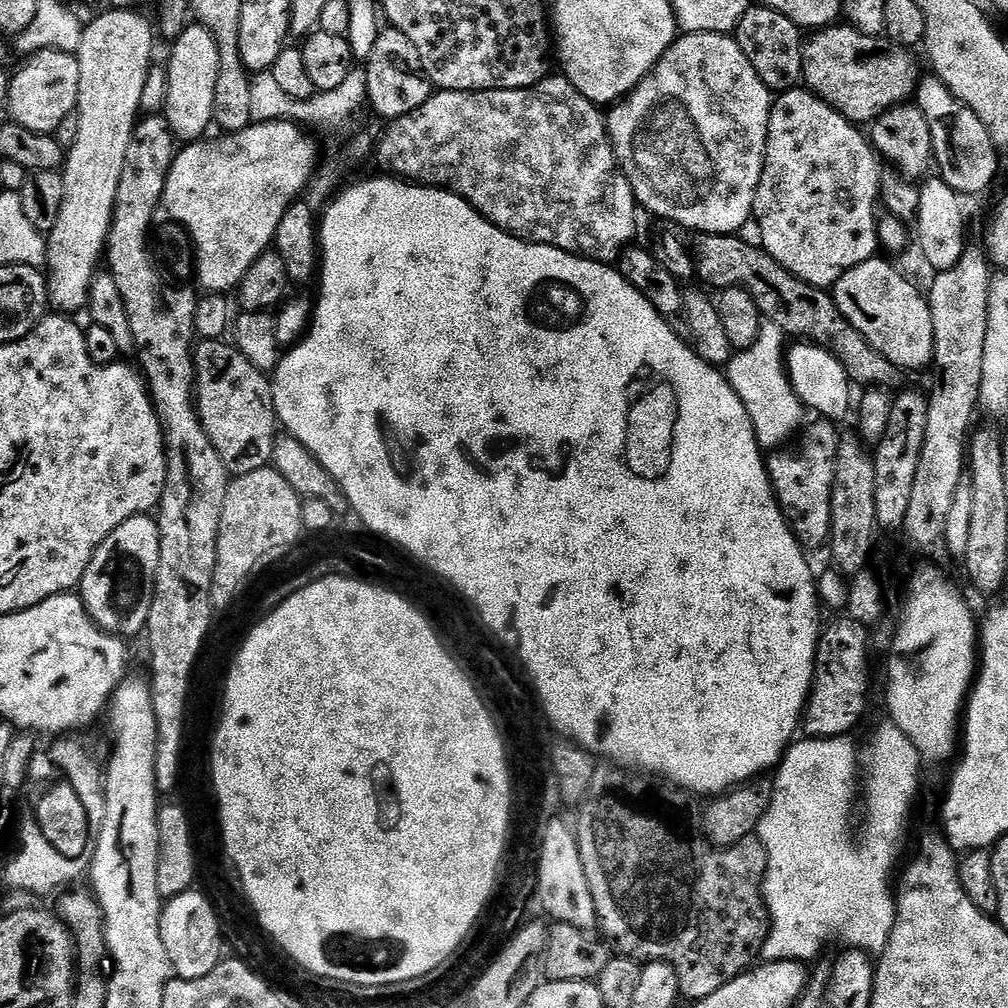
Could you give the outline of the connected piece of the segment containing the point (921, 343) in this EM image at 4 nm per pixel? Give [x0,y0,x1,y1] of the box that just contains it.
[834,258,935,370]

